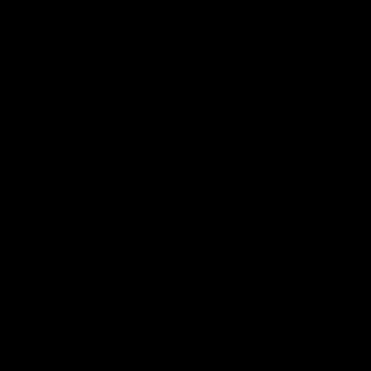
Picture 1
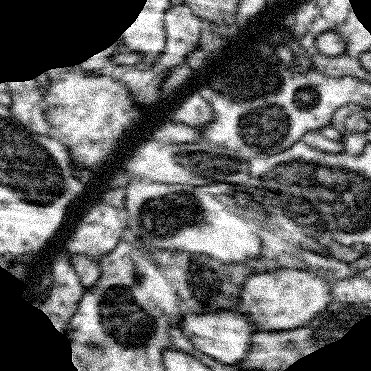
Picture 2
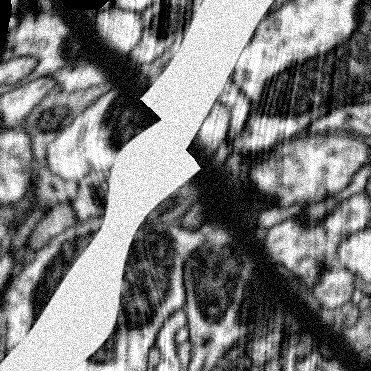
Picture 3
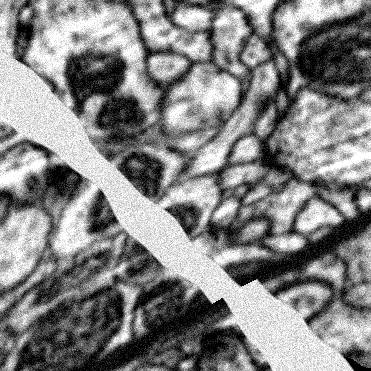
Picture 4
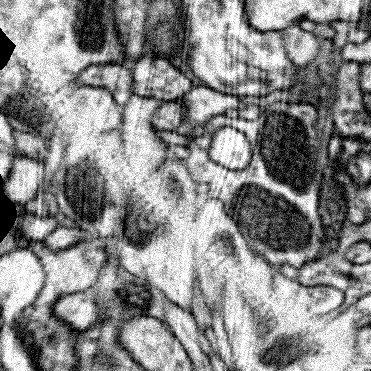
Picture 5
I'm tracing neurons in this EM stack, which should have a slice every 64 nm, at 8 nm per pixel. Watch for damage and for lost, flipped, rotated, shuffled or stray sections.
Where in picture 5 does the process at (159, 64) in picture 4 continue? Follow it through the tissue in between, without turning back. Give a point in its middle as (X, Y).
(62, 236)

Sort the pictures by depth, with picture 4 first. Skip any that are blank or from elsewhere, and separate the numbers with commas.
4, 2, 3, 5

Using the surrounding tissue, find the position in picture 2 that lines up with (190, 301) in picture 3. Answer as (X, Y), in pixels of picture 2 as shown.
(295, 139)

